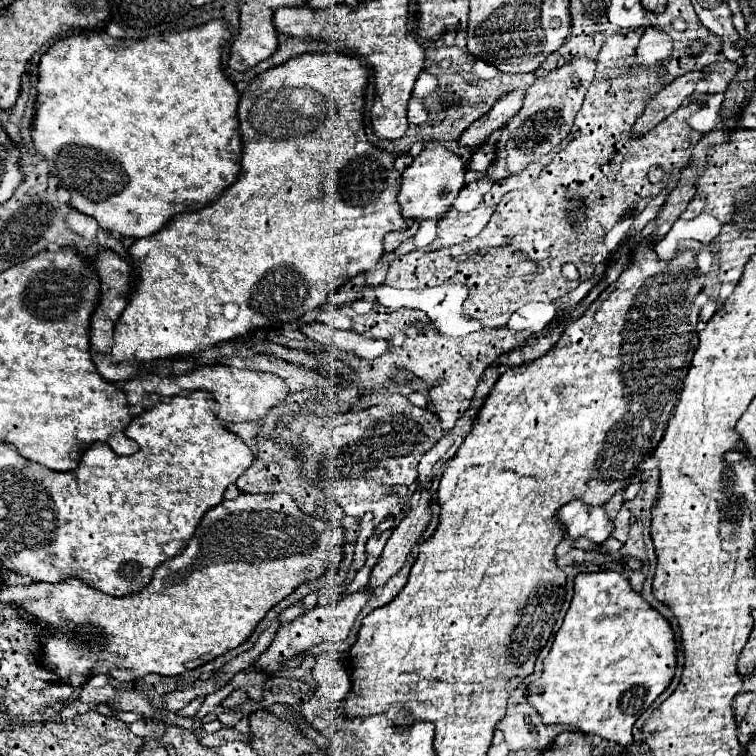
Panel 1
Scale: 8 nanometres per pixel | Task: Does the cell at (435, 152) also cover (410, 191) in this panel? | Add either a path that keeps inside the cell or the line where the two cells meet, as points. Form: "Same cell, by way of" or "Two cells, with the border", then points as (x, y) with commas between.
Same cell, by way of (420, 181)

